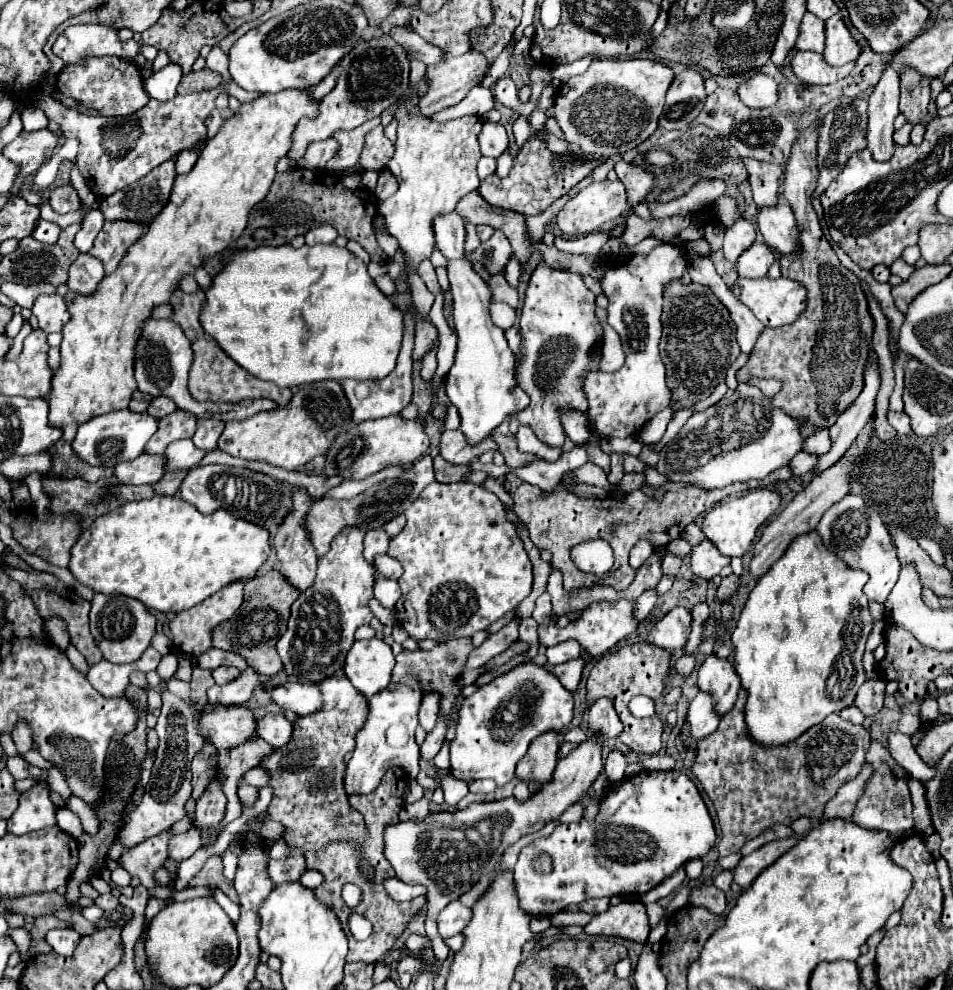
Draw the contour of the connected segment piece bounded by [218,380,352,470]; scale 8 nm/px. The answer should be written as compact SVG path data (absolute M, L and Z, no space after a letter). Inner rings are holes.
M324 380L318 384L304 384L292 396L288 406L270 412L258 412L248 420L226 422L220 436L218 448L230 456L268 462L270 466L280 466L286 470L298 470L314 456L324 454L340 432L352 426L352 412L342 386L336 380Z

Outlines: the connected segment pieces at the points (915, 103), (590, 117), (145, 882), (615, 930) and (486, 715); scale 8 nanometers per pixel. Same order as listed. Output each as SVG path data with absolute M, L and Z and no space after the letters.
M906 70L900 78L900 112L906 116L906 122L920 124L928 118L930 104L930 80L918 72Z
M600 58L592 62L592 66L584 74L572 76L556 92L554 106L558 108L558 124L564 132L564 138L570 144L576 144L584 154L590 154L596 158L610 158L614 154L624 154L636 148L658 128L658 118L664 106L664 94L670 88L672 80L674 80L674 72L662 62L654 62L654 60Z
M186 816L178 824L174 824L174 828L170 832L162 832L150 840L144 840L142 844L136 844L134 848L128 848L118 858L118 866L124 868L132 878L138 878L142 886L154 888L156 882L154 882L152 874L154 874L154 870L164 866L164 862L168 858L168 840L174 834L188 832L190 826L192 826L190 818Z
M620 902L616 906L610 906L606 912L596 914L584 926L584 932L646 942L650 934L650 924L646 908L640 902Z
M520 664L504 676L496 676L462 704L456 738L450 742L450 774L464 782L492 778L498 786L508 784L528 744L552 728L562 730L568 726L572 710L572 694L544 666Z

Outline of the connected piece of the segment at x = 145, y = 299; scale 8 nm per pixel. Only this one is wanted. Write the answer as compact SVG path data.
M290 88L278 94L272 94L272 98L264 98L262 94L256 100L242 104L238 112L222 124L220 132L204 146L194 168L188 174L176 176L176 188L172 190L170 202L154 218L154 222L140 236L140 240L130 248L120 268L104 276L104 280L98 284L98 290L92 296L80 296L74 292L66 294L66 304L72 318L70 318L70 324L66 324L62 330L64 338L60 346L60 366L52 376L52 388L48 398L50 426L62 428L62 438L46 450L50 452L50 456L54 456L54 472L50 472L50 478L78 476L82 480L96 482L106 476L112 476L110 468L90 466L84 460L78 460L78 456L72 450L72 440L76 436L78 426L96 416L128 408L132 392L136 390L134 346L136 346L138 330L142 322L150 318L150 312L154 306L166 304L170 300L182 276L192 274L196 266L202 266L204 258L214 256L216 252L222 252L242 234L248 222L248 212L252 210L252 206L264 200L264 196L268 194L274 182L278 160L284 158L288 150L292 148L292 132L296 130L302 118L318 116L318 106L320 106L320 100L312 96L312 88L304 88L304 90Z

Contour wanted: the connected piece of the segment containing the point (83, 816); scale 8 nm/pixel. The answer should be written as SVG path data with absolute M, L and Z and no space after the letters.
M71 795L67 806L80 818L85 833L93 836L98 832L99 820L96 818L95 812L90 805Z

